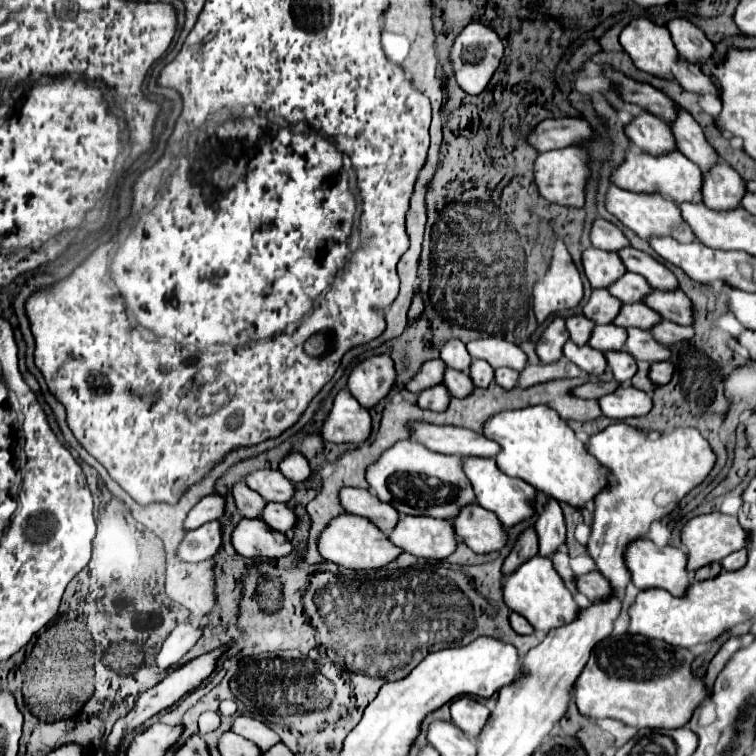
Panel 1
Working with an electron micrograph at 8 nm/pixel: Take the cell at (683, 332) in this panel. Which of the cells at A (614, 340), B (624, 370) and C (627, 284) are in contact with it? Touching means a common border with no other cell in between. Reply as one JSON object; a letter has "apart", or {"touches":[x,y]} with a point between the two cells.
{"A":"apart","B":"apart","C":"apart"}

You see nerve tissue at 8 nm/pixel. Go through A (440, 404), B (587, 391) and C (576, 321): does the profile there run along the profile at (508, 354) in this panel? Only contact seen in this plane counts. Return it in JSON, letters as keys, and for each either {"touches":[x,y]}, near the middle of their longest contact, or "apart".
{"A":"apart","B":"apart","C":"apart"}

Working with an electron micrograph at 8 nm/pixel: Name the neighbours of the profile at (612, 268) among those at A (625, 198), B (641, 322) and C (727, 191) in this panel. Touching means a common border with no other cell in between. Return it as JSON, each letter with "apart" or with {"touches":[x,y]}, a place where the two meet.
{"A":"apart","B":"apart","C":"apart"}

